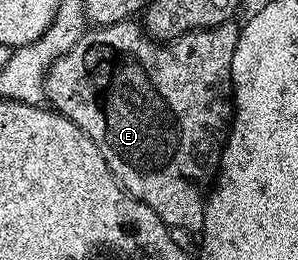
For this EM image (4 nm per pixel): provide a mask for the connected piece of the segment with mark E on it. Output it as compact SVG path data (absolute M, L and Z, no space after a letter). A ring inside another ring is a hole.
M127 20L108 24L107 26L94 26L87 29L75 46L67 54L60 57L50 66L46 74L44 87L45 97L50 98L49 105L63 114L65 118L72 121L94 141L96 148L100 148L100 156L108 164L108 168L114 173L115 178L127 194L138 202L148 204L152 212L162 216L167 226L179 226L193 232L201 231L204 224L204 212L206 211L206 199L208 191L212 186L212 179L218 169L218 163L222 160L222 147L234 116L234 81L232 80L232 56L236 52L238 43L238 31L240 29L237 21L231 20L219 26L209 26L206 30L189 30L178 38L169 40L155 40L146 33L137 21Z

